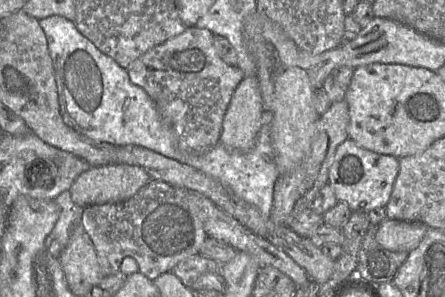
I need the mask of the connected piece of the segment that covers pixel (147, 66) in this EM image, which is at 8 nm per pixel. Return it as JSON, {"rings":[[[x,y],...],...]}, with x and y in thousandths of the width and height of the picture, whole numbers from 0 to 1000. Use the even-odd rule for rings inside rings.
{"rings":[[[438,88],[342,158],[283,236],[292,273],[335,320],[366,401],[380,407],[400,495],[413,508],[461,508],[494,478],[501,401],[517,333],[530,293],[551,263],[533,222],[512,219],[492,192],[481,152],[481,114]]]}

